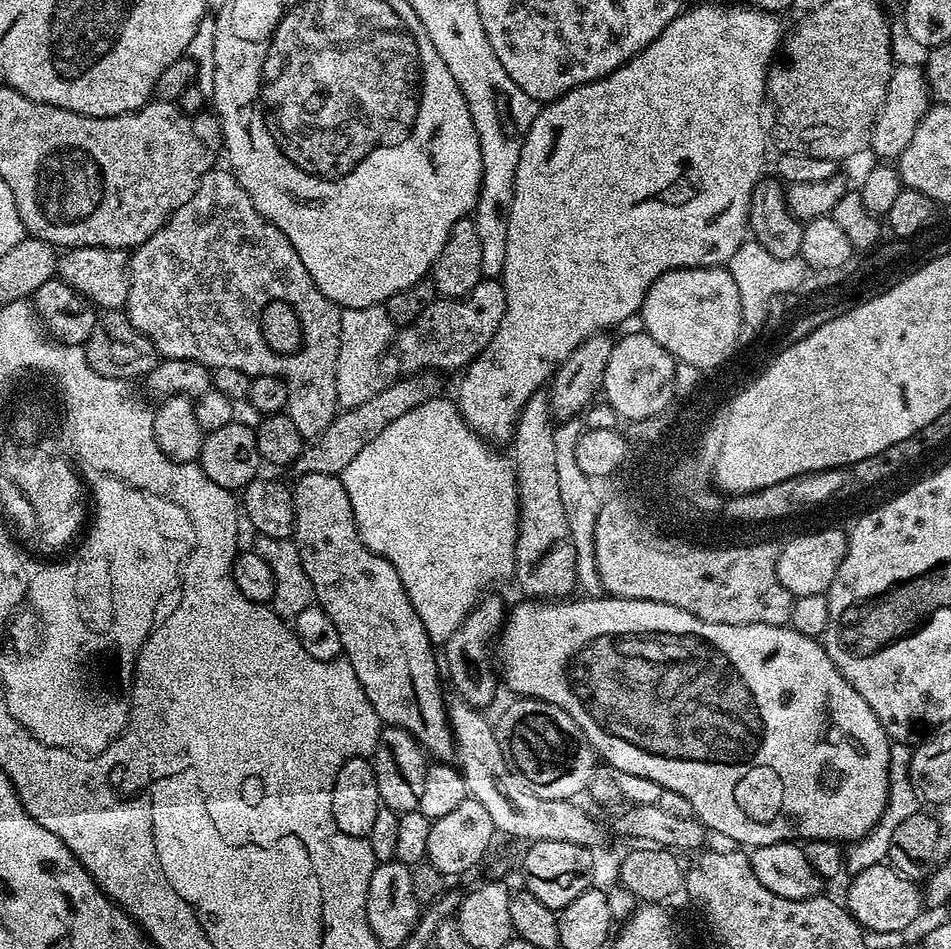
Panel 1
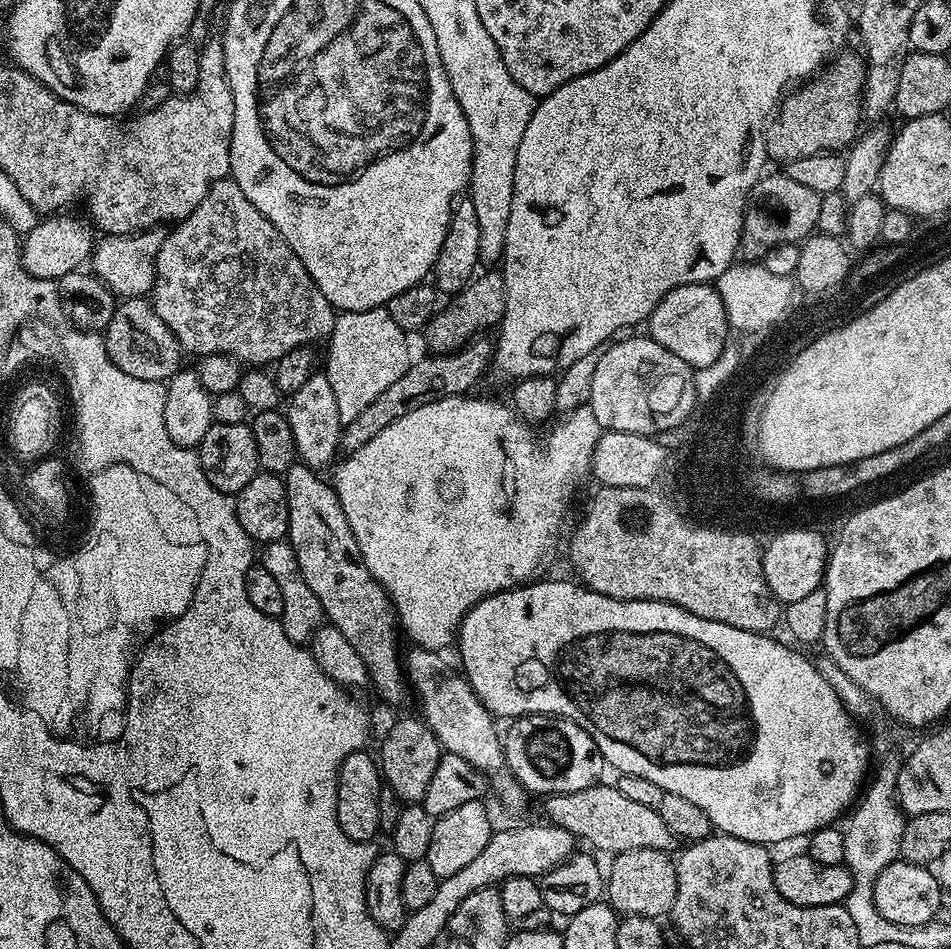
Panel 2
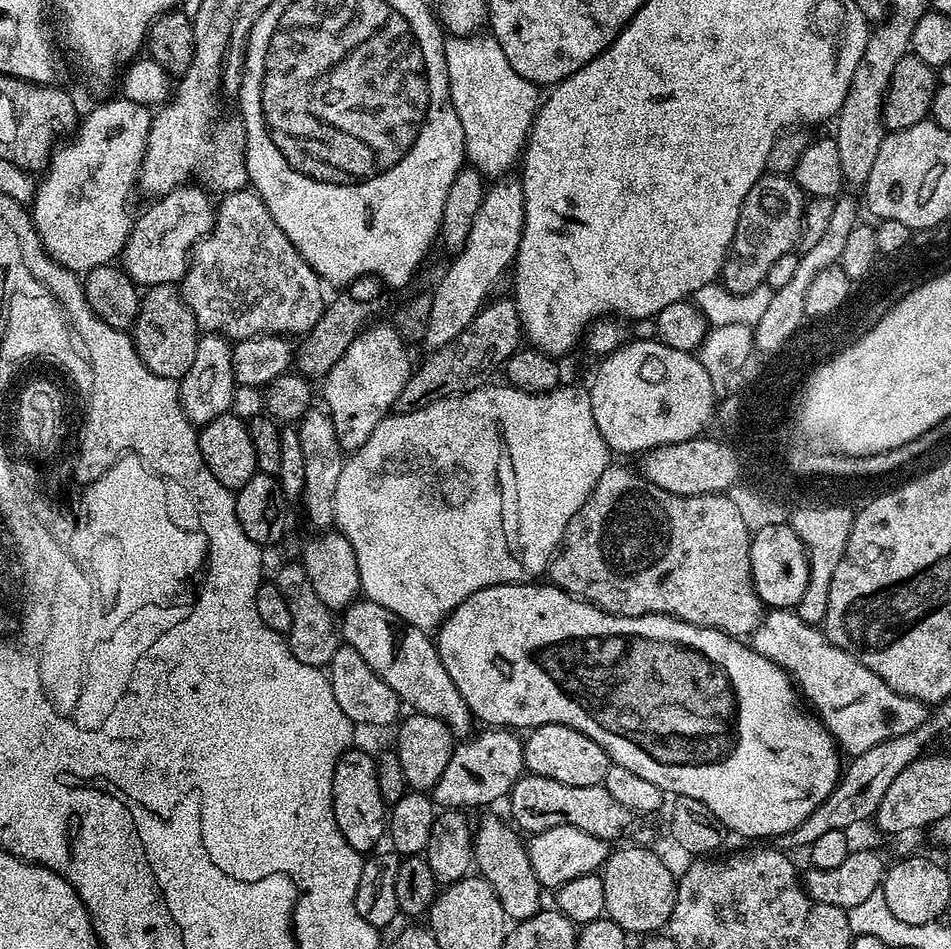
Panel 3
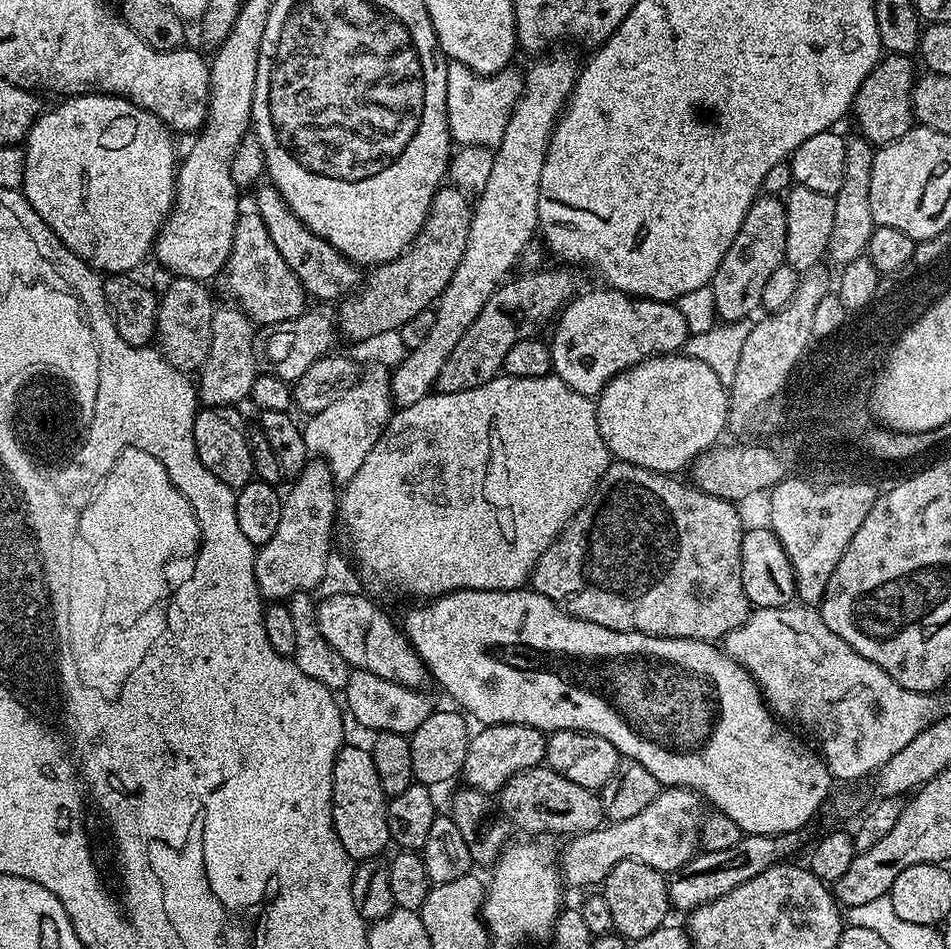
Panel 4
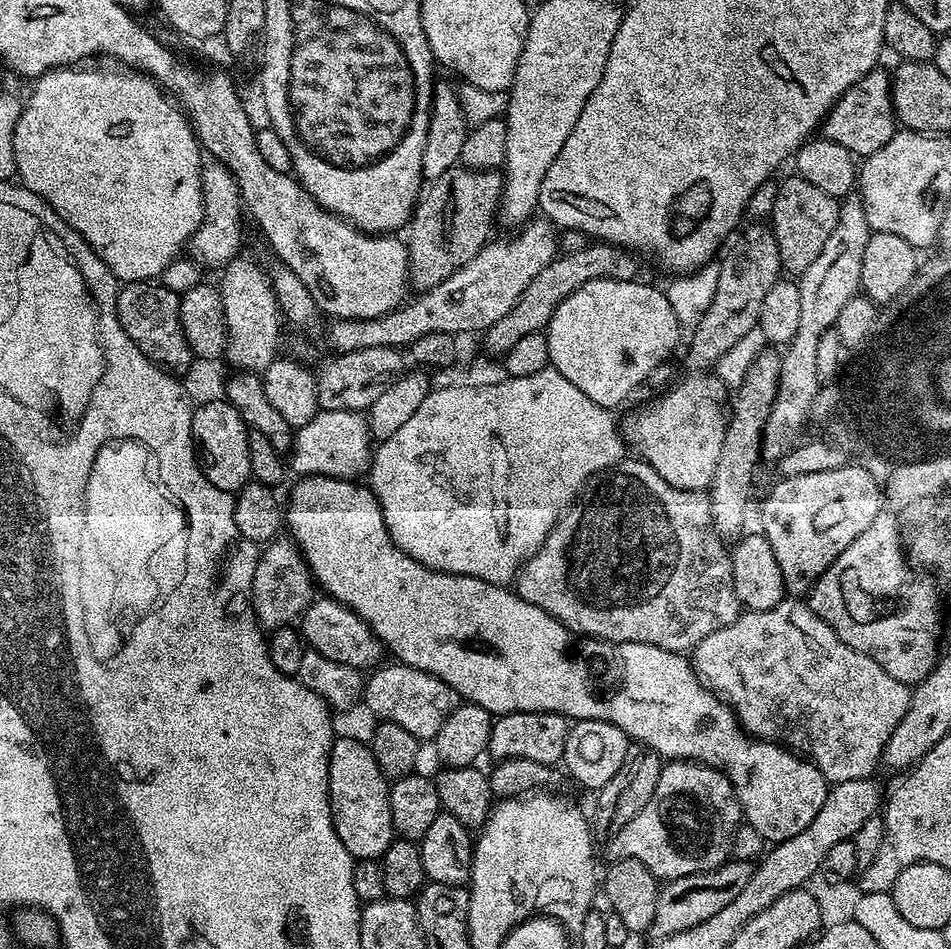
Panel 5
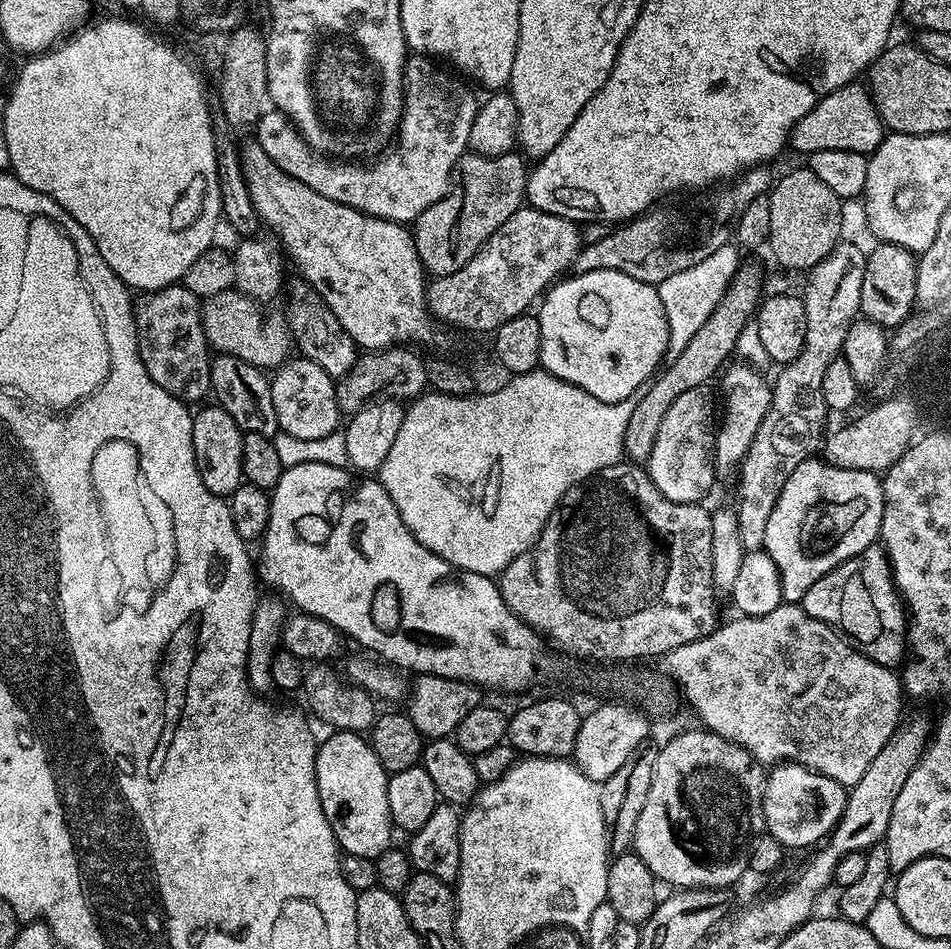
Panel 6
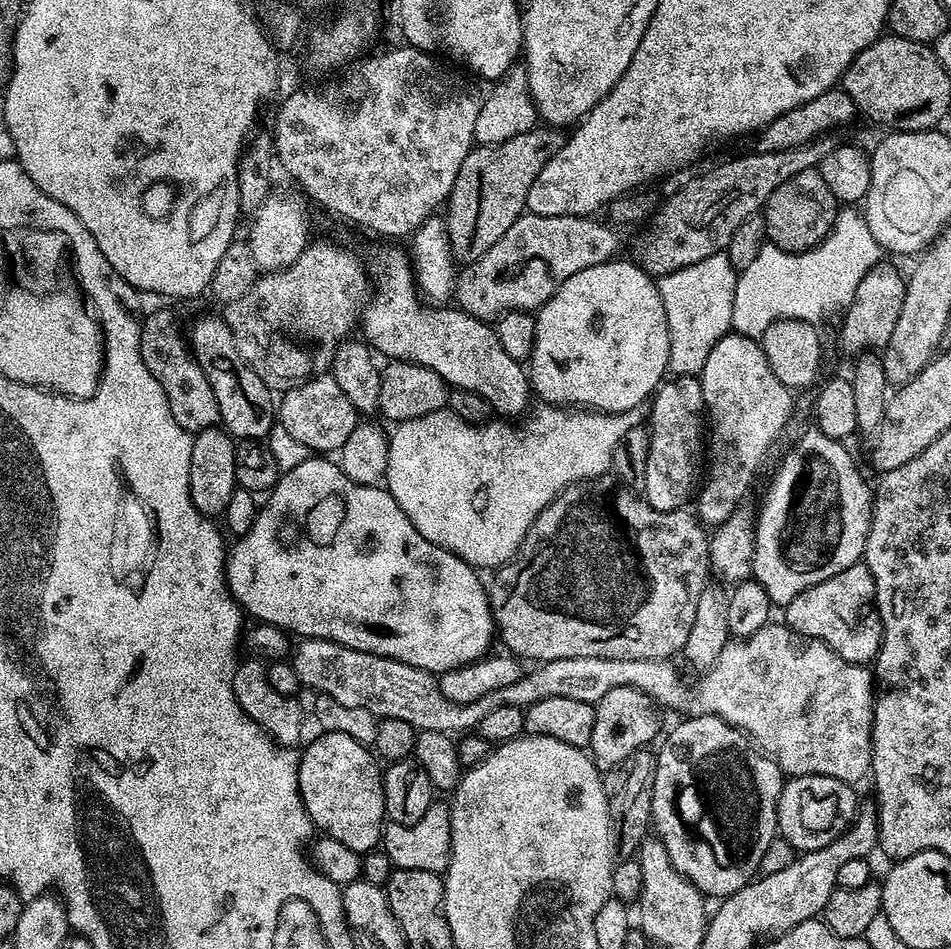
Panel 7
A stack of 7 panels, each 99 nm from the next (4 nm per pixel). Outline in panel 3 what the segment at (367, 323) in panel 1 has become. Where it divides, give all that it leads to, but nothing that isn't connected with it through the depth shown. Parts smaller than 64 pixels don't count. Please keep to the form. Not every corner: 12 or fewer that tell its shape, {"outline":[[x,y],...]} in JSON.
{"outline":[[391,323],[365,328],[322,381],[358,451],[414,371]]}

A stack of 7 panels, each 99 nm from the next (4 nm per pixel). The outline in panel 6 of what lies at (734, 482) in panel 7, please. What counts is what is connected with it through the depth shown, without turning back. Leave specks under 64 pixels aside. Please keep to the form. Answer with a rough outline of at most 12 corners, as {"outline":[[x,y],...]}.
{"outline":[[750,365],[723,369],[712,465],[737,475],[771,406],[773,385]]}

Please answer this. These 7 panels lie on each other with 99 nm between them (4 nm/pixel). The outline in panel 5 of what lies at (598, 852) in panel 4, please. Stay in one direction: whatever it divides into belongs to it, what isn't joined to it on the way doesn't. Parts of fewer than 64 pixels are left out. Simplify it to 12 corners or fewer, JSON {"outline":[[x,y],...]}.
{"outline":[[695,760],[607,841],[661,881],[728,863],[736,788]]}

